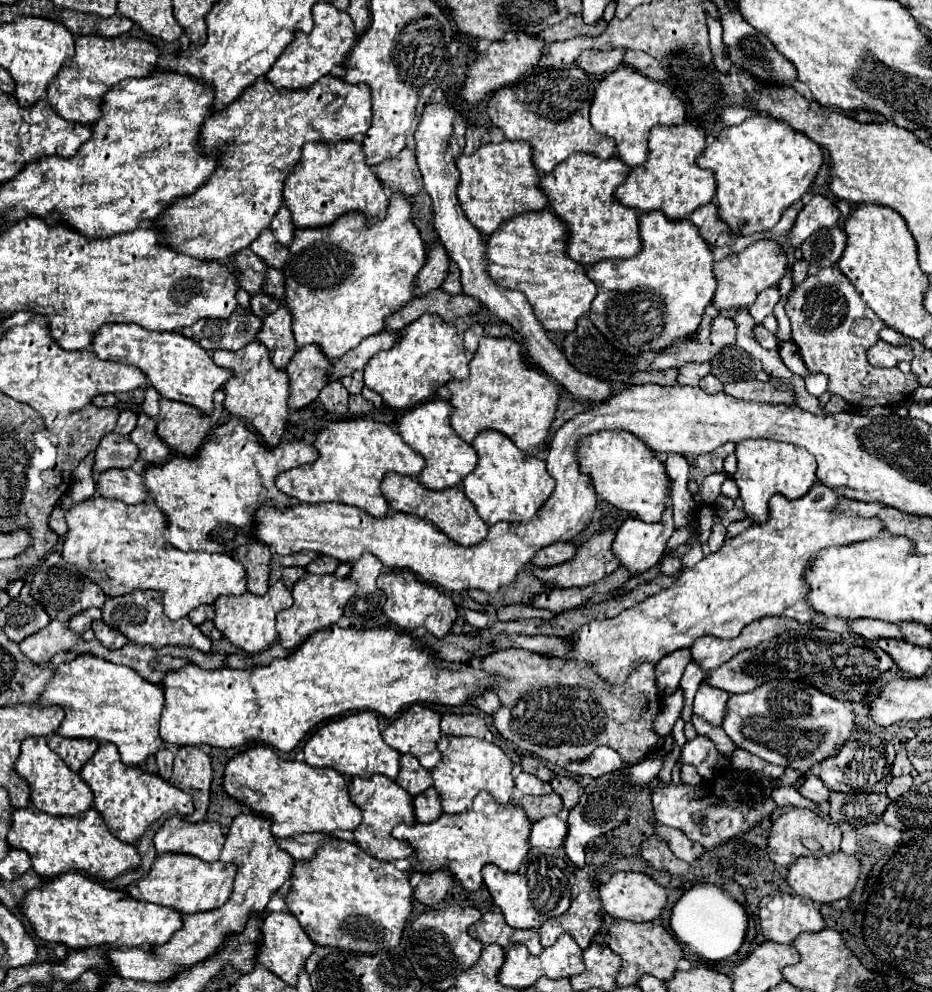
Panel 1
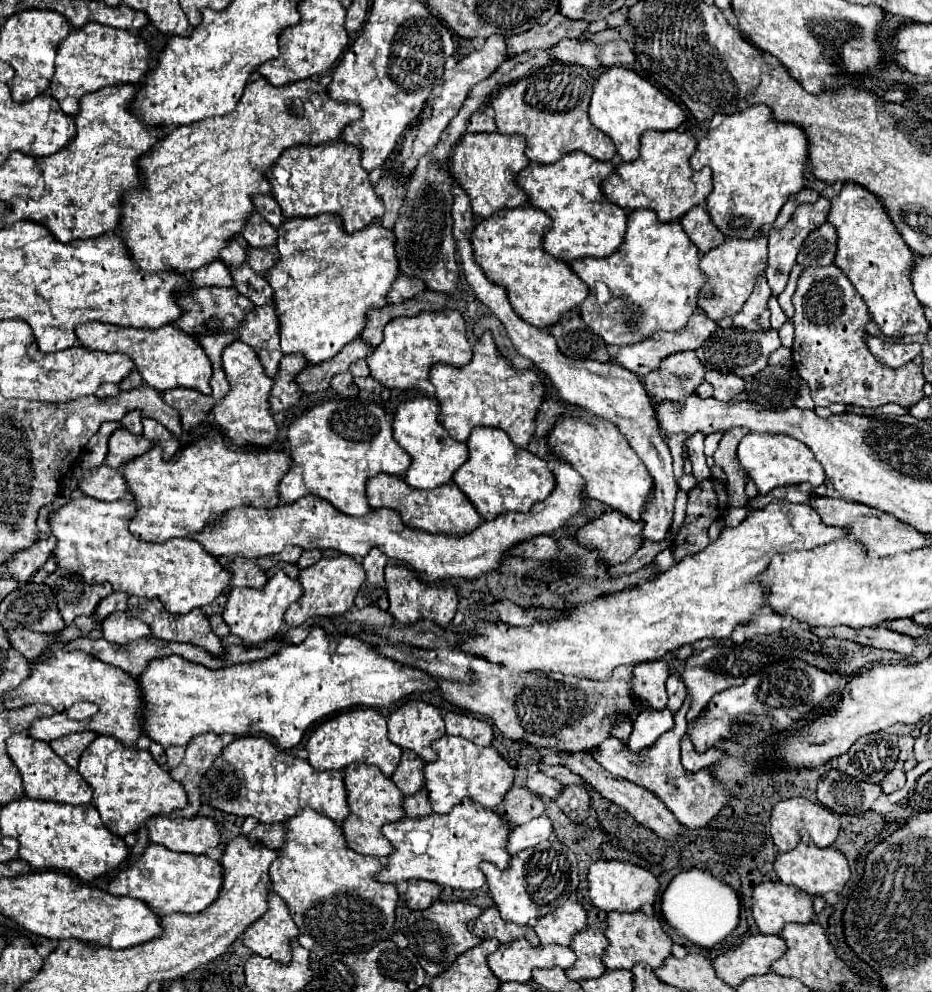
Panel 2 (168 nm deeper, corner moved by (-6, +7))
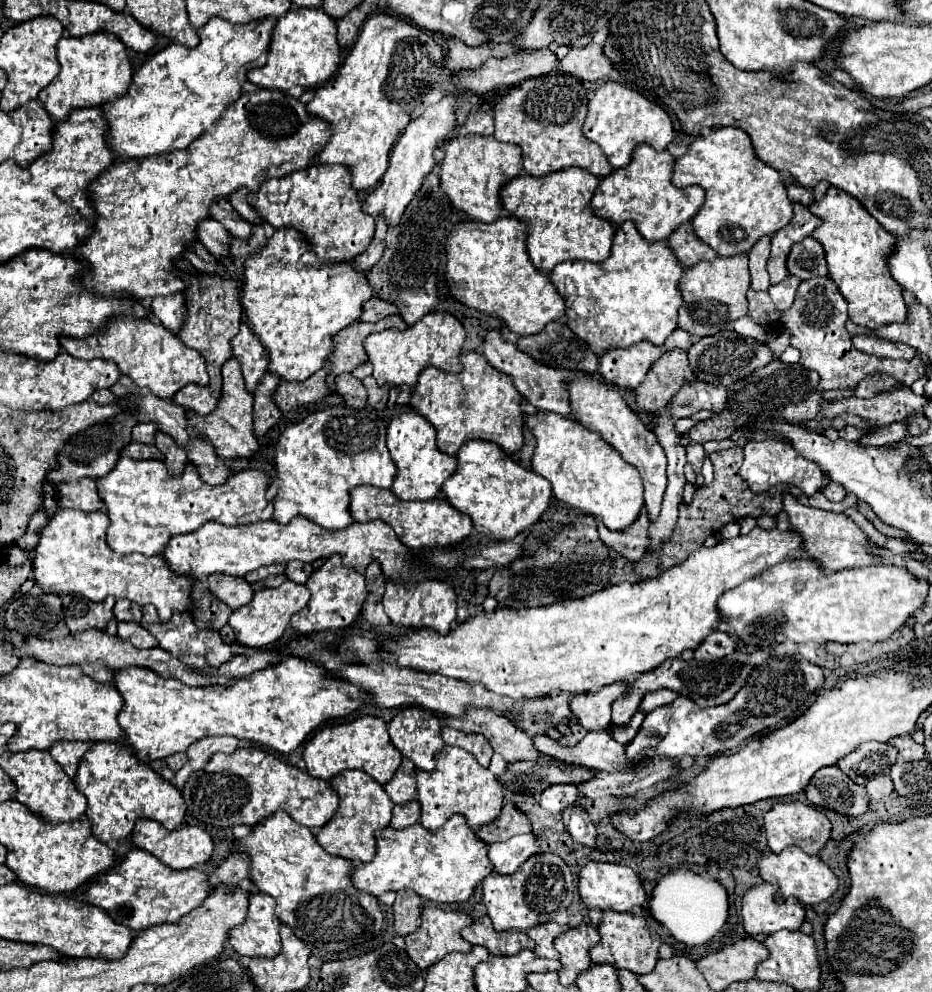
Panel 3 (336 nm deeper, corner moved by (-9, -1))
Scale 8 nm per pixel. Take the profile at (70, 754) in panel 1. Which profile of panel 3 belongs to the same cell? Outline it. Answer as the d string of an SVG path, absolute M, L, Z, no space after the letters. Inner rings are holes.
M59 740L55 742L49 752L53 756L53 760L65 770L65 774L69 778L75 776L77 772L77 766L79 766L79 760L81 756L93 746L93 742L67 742L67 740Z

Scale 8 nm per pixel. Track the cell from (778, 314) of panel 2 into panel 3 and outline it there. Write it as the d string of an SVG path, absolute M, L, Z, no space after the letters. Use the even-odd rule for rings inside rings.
M787 276L783 282L769 286L769 294L771 294L771 300L777 306L777 310L787 310L793 304L795 290L797 290L799 282L801 280L797 276Z

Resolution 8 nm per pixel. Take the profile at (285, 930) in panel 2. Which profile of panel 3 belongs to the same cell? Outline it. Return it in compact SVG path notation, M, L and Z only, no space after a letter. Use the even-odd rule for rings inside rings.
M251 890L249 910L243 924L229 930L229 944L239 956L275 956L281 950L281 920L275 914L275 902L269 894Z

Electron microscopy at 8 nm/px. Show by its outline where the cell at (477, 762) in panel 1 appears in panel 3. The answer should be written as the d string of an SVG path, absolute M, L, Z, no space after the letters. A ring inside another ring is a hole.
M445 746L437 756L433 772L417 772L417 802L421 804L419 824L427 830L437 830L453 814L461 814L467 824L477 830L483 824L493 822L503 806L503 788L499 780L483 768L467 750Z

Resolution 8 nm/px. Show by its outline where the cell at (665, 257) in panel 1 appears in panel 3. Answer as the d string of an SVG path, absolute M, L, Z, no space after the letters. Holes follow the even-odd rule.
M623 222L615 230L611 254L603 262L563 262L551 270L551 282L565 300L565 316L567 326L589 344L589 348L601 356L609 346L633 346L637 342L651 342L653 346L663 346L667 336L677 328L677 310L681 306L681 292L677 290L677 282L683 274L683 266L677 266L673 254L669 254L669 246L665 240L647 242L639 238L637 228L631 222Z

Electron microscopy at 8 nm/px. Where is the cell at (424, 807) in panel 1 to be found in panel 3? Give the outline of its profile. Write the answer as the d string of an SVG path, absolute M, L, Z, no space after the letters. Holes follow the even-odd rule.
M417 800L405 802L405 804L395 804L393 806L393 818L389 822L391 828L407 828L417 824L417 818L421 814L421 806L417 806Z

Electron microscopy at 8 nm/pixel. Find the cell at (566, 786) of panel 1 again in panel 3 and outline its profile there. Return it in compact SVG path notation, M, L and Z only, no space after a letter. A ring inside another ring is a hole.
M571 806L567 810L563 810L563 822L565 822L565 828L567 832L579 842L579 844L585 844L585 846L595 846L595 826L591 822L591 818L577 806Z

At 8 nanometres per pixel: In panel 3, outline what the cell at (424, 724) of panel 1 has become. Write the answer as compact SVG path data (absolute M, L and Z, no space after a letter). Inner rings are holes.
M403 708L389 724L389 738L405 758L415 762L415 768L435 768L435 756L441 752L443 740L441 722L431 710Z

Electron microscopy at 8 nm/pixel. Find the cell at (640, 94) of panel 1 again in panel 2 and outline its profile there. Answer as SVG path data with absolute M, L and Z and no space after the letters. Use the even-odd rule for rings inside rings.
M614 66L606 68L602 76L598 78L594 86L594 94L590 100L590 110L588 110L590 122L608 134L614 144L618 154L624 158L624 162L630 162L638 158L640 154L640 136L646 130L676 130L684 122L684 112L682 108L674 102L667 94L634 70Z

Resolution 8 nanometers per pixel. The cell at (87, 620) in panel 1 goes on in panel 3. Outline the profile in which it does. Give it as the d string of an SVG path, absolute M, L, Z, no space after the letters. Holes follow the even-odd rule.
M117 600L113 612L115 612L117 622L141 622L141 616L143 616L141 606L137 606L129 600Z

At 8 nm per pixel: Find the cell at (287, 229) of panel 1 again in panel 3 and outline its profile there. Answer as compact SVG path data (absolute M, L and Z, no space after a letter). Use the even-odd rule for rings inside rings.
M245 188L235 190L233 194L229 194L229 202L233 204L233 208L235 208L235 210L245 218L245 220L259 224L261 218L257 218L257 214L253 214L253 208L245 202L245 198L247 198L247 190L245 190Z

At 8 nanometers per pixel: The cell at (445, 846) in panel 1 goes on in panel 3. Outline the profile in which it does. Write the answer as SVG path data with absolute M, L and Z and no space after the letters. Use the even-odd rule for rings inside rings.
M453 816L437 830L425 830L415 824L403 830L383 828L375 832L375 858L367 864L355 862L351 872L351 882L357 890L379 896L383 892L397 892L411 888L417 896L451 904L467 900L475 886L491 874L491 862L487 858L487 844L481 842L475 832L467 826L465 818Z

